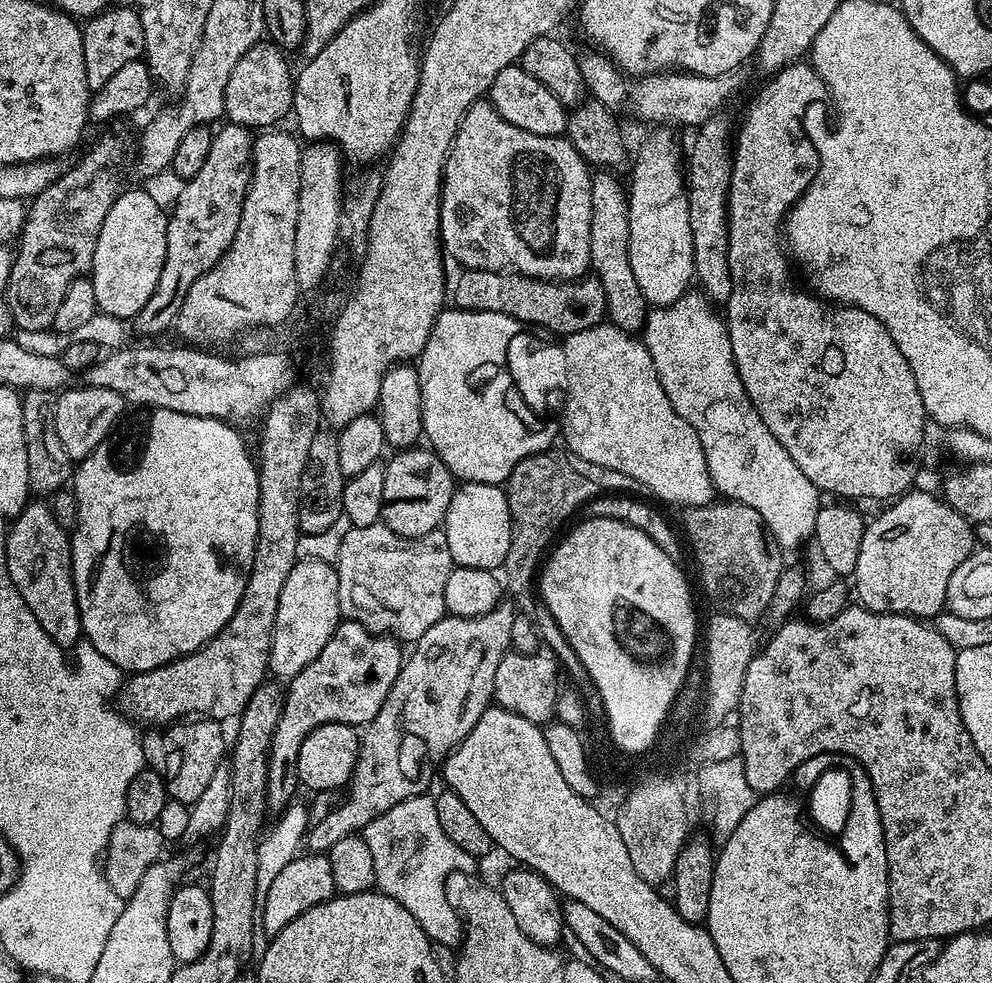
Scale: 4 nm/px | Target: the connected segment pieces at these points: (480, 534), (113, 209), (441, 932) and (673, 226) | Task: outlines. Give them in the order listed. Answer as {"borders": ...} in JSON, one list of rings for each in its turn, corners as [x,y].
{"borders":[[[[461,483],[450,498],[442,525],[446,542],[450,542],[453,565],[457,568],[499,569],[510,550],[512,520],[509,514],[508,496],[501,485]]],[[[132,188],[121,191],[116,197],[114,206],[110,206],[110,214],[106,214],[106,222],[102,222],[102,234],[98,234],[98,246],[94,246],[94,258],[90,269],[90,279],[94,282],[94,298],[96,299],[96,307],[105,317],[113,316],[125,322],[131,321],[142,310],[142,306],[146,306],[146,302],[150,302],[150,294],[154,294],[154,290],[158,286],[158,277],[162,275],[162,262],[166,262],[166,230],[168,229],[169,213],[160,209],[160,204],[148,192],[143,192],[140,188]]],[[[428,794],[406,798],[406,802],[398,802],[368,823],[362,835],[374,858],[376,888],[406,906],[433,945],[455,949],[462,940],[462,921],[448,901],[444,883],[451,872],[475,873],[478,860],[446,838],[446,830],[438,822],[435,799]]],[[[656,126],[652,133],[644,140],[644,145],[640,149],[635,149],[634,159],[631,161],[632,185],[627,185],[628,194],[628,217],[630,218],[630,270],[634,270],[634,279],[638,282],[638,290],[642,290],[645,300],[649,305],[665,308],[668,304],[673,304],[678,298],[682,298],[685,292],[689,291],[694,280],[694,242],[690,234],[690,206],[688,205],[688,189],[686,187],[686,172],[682,167],[682,156],[680,160],[680,144],[676,141],[676,136],[671,132],[671,127]]]]}

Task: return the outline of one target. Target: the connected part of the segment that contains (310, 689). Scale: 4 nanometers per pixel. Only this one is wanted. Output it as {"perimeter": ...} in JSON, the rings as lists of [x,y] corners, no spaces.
{"perimeter":[[[344,620],[336,625],[334,634],[326,646],[322,646],[322,654],[306,666],[297,676],[291,677],[284,694],[284,706],[282,714],[278,720],[278,726],[272,735],[270,742],[270,754],[268,755],[268,785],[266,786],[266,798],[268,799],[269,809],[273,813],[279,814],[288,805],[293,803],[296,788],[298,789],[298,750],[302,750],[302,742],[318,726],[323,724],[351,724],[353,726],[367,726],[382,710],[382,702],[386,702],[386,694],[390,694],[390,686],[400,673],[402,663],[401,645],[391,636],[377,634],[366,630],[358,622]]]}

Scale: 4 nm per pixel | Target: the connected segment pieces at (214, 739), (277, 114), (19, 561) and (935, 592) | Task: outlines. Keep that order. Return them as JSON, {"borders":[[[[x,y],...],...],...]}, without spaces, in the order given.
{"borders":[[[[192,718],[167,726],[156,726],[142,736],[144,759],[147,767],[154,769],[162,778],[169,797],[186,805],[192,805],[206,790],[214,770],[225,763],[226,740],[221,721],[207,718]]],[[[271,42],[255,44],[234,66],[230,82],[226,82],[224,116],[233,124],[253,130],[268,130],[292,111],[293,69],[288,69],[288,60],[283,51]]],[[[29,502],[11,521],[12,528],[7,529],[6,566],[12,584],[18,594],[22,594],[22,602],[26,602],[34,618],[38,618],[38,626],[50,634],[58,647],[68,650],[82,640],[72,577],[72,542],[69,529],[64,529],[44,504],[47,503]]],[[[909,490],[893,499],[881,516],[867,521],[854,573],[854,596],[871,612],[935,618],[945,611],[950,574],[974,550],[973,525],[939,495]]]]}

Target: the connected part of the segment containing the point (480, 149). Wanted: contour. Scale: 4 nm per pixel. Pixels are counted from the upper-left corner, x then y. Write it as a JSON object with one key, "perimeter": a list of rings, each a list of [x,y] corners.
{"perimeter":[[[487,99],[475,100],[458,126],[444,167],[444,183],[440,186],[443,251],[452,255],[464,270],[518,272],[539,280],[581,279],[592,263],[592,177],[590,165],[564,136],[539,136],[518,130]]]}

